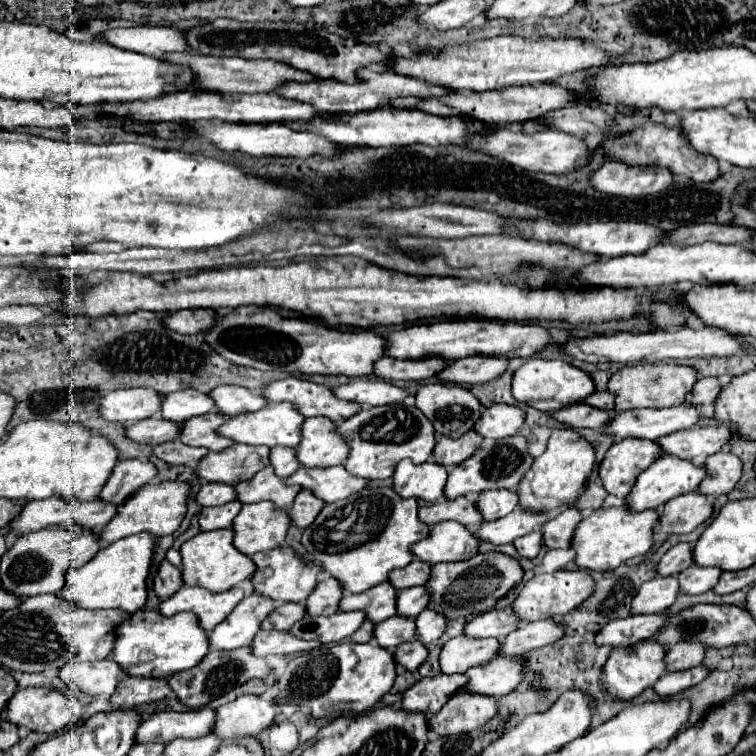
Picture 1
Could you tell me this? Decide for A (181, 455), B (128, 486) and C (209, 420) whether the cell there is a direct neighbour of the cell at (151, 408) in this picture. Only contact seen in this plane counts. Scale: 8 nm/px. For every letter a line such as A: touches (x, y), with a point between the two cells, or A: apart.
A: apart
B: apart
C: apart

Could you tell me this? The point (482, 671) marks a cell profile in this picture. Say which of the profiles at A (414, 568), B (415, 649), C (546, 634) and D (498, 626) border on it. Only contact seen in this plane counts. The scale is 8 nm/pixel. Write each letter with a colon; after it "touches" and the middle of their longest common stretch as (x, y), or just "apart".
A: apart
B: apart
C: touches (505, 657)
D: apart

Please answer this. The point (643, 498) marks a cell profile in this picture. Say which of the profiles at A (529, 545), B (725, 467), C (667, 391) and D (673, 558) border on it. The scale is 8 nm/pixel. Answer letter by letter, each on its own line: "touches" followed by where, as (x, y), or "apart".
A: apart
B: touches (702, 477)
C: apart
D: apart

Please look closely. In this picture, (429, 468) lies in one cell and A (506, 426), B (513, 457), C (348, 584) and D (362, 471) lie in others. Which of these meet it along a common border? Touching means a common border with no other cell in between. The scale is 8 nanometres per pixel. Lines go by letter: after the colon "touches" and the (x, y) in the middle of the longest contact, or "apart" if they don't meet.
A: apart
B: touches (445, 483)
C: touches (401, 496)
D: touches (410, 460)

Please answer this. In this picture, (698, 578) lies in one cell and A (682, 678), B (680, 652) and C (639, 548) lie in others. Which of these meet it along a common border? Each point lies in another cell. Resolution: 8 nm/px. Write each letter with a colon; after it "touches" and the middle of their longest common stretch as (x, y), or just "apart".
A: apart
B: apart
C: apart

